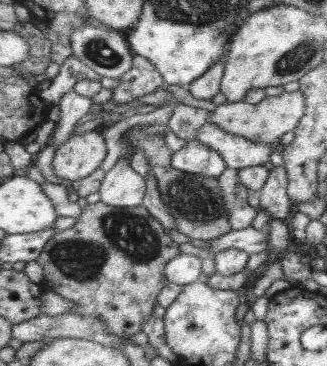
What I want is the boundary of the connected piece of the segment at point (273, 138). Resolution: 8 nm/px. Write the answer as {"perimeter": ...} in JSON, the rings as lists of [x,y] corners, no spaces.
{"perimeter":[[[298,90],[294,93],[281,93],[278,97],[265,97],[259,104],[247,104],[244,101],[227,102],[209,114],[208,120],[232,135],[275,146],[279,144],[283,135],[293,132],[298,127],[300,119],[305,115],[305,109],[305,95]]]}

